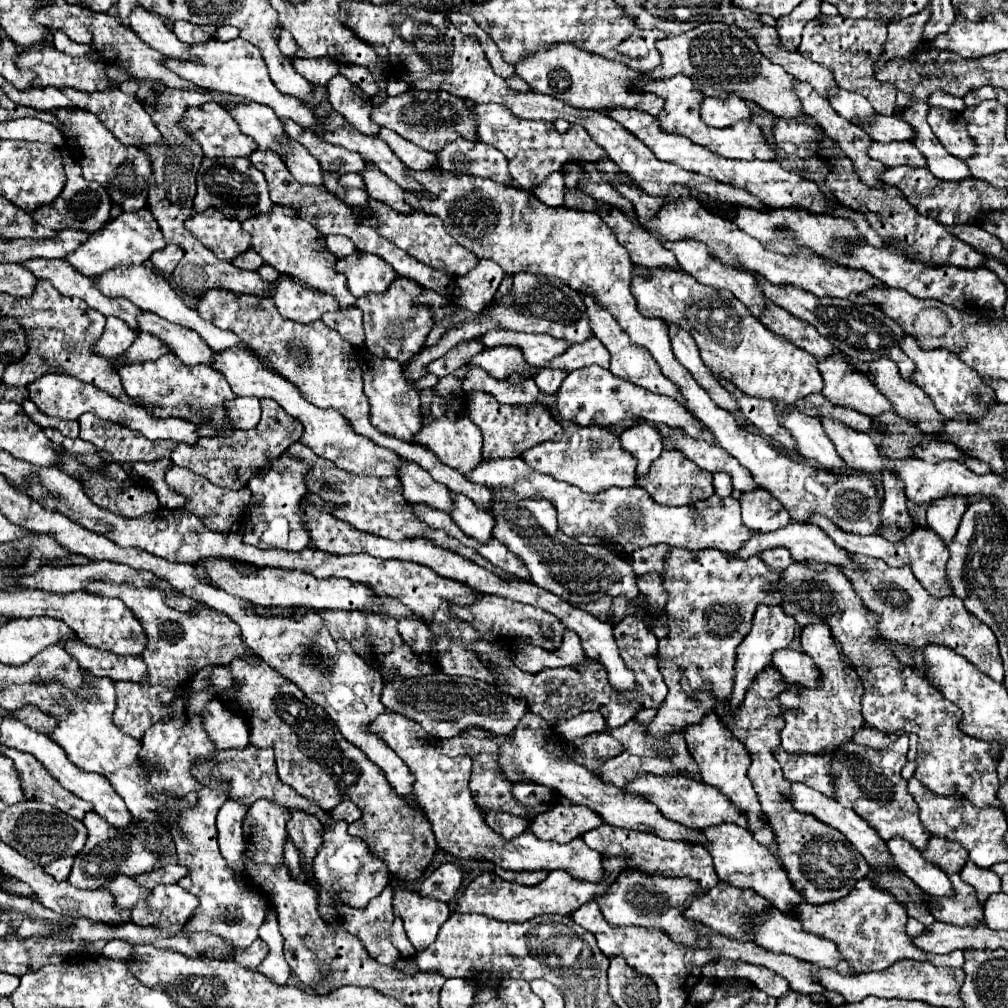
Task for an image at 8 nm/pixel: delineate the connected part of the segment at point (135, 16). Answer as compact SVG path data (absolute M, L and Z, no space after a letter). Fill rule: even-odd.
M136 8L130 14L130 24L132 24L132 30L140 36L140 40L144 40L150 48L154 48L170 58L192 60L190 44L180 42L160 16L156 16L144 8Z

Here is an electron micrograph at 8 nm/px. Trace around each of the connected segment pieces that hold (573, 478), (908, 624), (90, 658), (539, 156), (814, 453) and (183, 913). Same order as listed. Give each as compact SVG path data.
M570 424L564 430L562 440L544 442L534 448L528 448L520 454L520 458L524 458L526 464L536 468L538 472L550 474L556 480L570 482L588 494L598 494L612 486L634 486L636 484L634 480L636 460L628 452L622 450L620 438L616 434L600 426L584 428L584 426Z
M852 554L852 568L840 568L844 576L848 576L852 588L856 588L856 594L860 596L862 604L880 616L876 630L890 640L898 640L912 646L924 646L924 644L946 644L948 648L962 654L966 660L970 660L974 666L978 666L986 676L990 676L996 682L1004 680L1002 660L998 652L998 640L994 632L984 624L982 620L976 620L972 612L964 608L964 602L956 596L944 596L934 598L912 574L908 566L902 568L890 568L886 562L868 558L868 556L856 556Z
M78 636L64 640L64 650L90 674L106 676L118 682L136 682L146 674L140 656L116 656L108 650L90 648Z
M476 104L474 106L476 124L478 124L478 138L484 144L490 144L498 148L508 164L510 164L510 174L516 180L516 184L526 190L534 192L552 172L558 172L564 162L568 160L586 160L586 162L596 162L602 158L608 158L604 148L600 148L584 128L578 124L572 124L568 132L560 134L552 122L544 120L524 120L514 116L508 108L502 104Z
M796 408L780 420L784 428L790 430L790 434L798 442L798 450L804 458L816 462L820 468L836 472L844 466L842 456L836 452L836 446L832 440L828 440L828 434L824 432L824 426L818 418L808 418L800 414Z
M178 884L158 886L146 902L140 902L132 910L132 922L140 926L158 926L174 934L184 928L198 904L200 900Z

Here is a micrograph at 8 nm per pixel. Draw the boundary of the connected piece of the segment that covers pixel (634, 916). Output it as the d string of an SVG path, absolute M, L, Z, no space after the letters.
M624 870L614 880L604 896L598 896L596 902L604 914L604 918L612 926L646 926L646 928L660 928L678 944L692 946L696 942L696 930L692 920L682 916L682 908L692 900L694 894L702 894L702 890L684 878L664 878L664 876L648 876L640 870Z

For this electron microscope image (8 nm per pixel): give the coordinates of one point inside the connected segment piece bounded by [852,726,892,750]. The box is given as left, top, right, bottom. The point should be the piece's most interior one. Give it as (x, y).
(870, 736)

